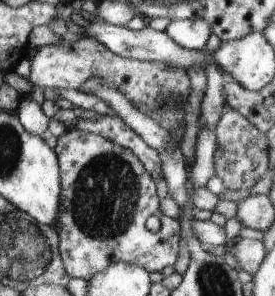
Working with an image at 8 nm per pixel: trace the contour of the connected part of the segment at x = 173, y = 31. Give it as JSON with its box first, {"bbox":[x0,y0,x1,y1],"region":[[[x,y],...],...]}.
{"bbox":[165,19,212,51],"region":[[[202,19],[174,20],[166,27],[165,33],[178,46],[189,51],[206,50],[212,35],[210,26]]]}

